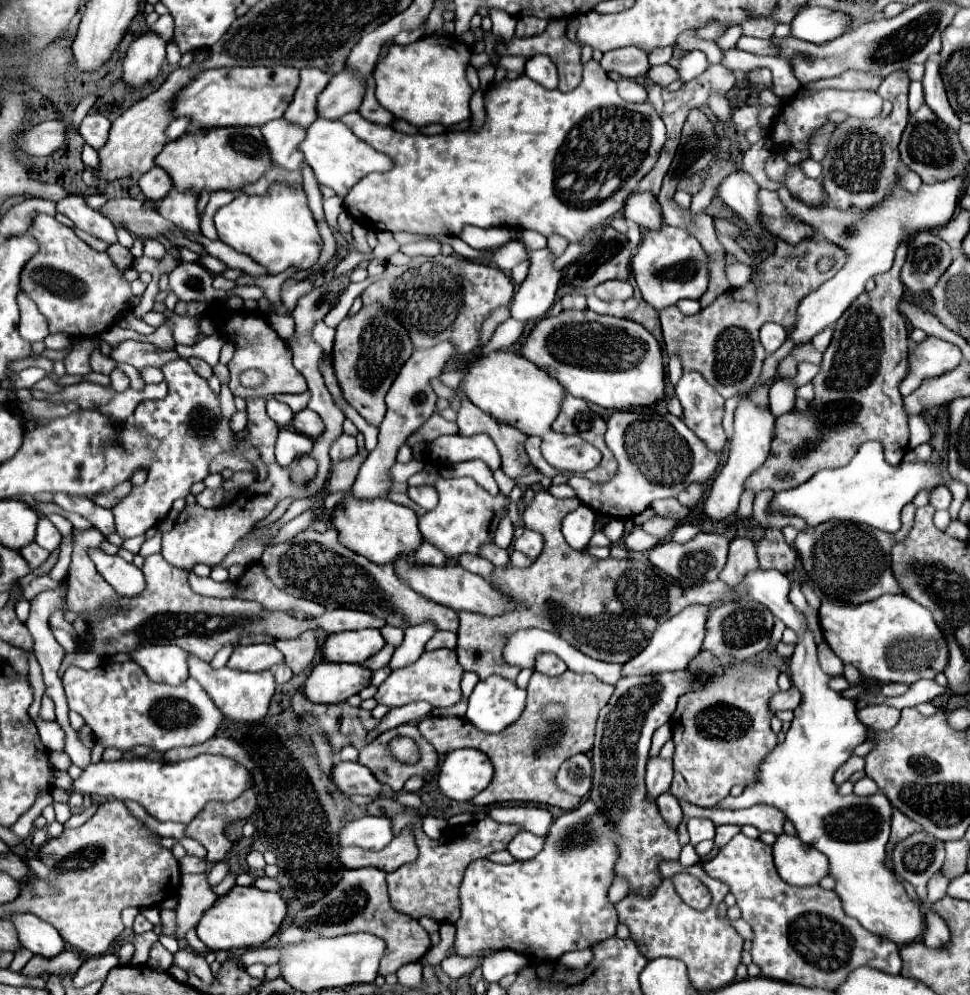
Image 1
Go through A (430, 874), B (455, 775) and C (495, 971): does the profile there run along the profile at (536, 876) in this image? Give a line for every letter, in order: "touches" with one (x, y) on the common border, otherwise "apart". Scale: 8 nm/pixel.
A: touches (460, 883)
B: apart
C: touches (514, 951)

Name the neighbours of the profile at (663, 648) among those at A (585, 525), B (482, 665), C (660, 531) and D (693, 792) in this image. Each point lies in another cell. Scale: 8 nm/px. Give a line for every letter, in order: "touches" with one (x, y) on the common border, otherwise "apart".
A: apart
B: touches (661, 624)
C: apart
D: touches (693, 658)

